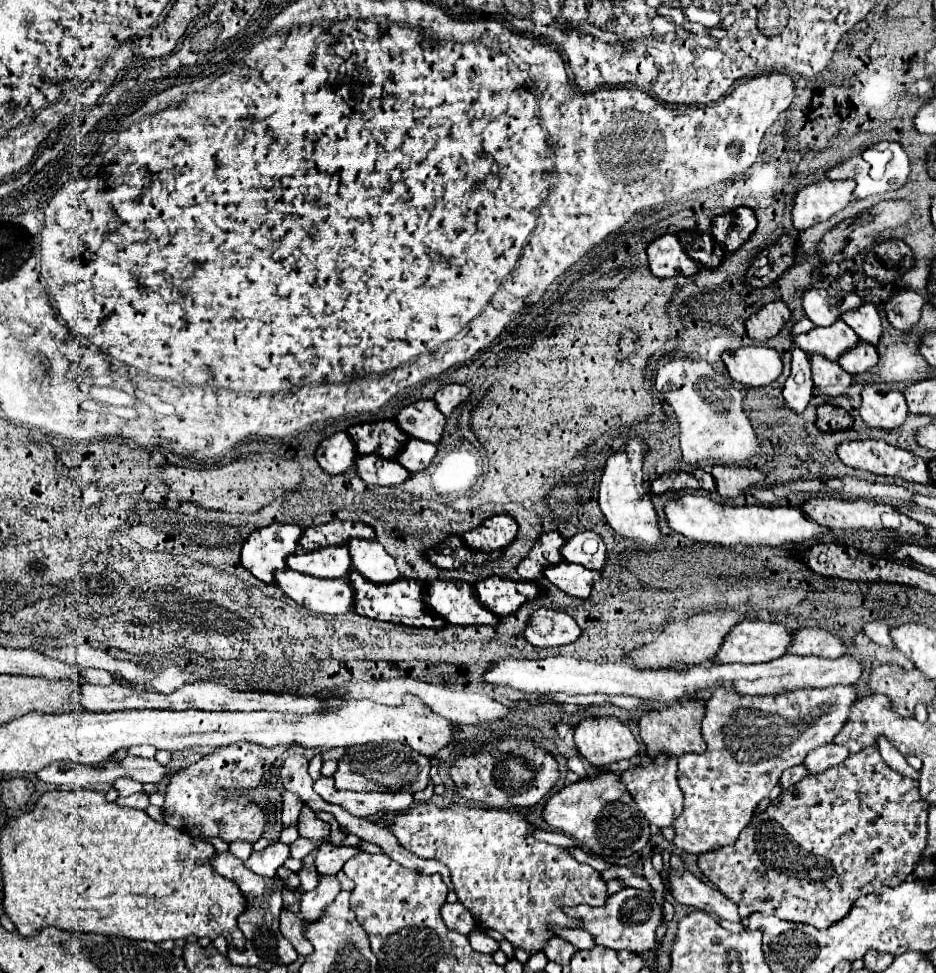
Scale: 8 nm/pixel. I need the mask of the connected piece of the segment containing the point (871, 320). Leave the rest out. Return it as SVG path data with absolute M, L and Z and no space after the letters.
M864 302L856 310L848 310L848 314L842 314L840 318L858 334L858 338L870 344L878 344L882 334L882 322L874 304Z

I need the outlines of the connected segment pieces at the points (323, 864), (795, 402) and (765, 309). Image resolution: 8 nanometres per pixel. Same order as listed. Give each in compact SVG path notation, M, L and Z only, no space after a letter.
M322 844L314 856L314 864L320 876L326 874L338 874L344 866L346 860L356 856L360 850L358 848L344 848L344 846L334 846L334 844Z
M794 352L794 364L792 364L792 374L788 376L784 388L782 388L782 396L784 396L784 404L786 408L790 408L792 412L800 414L812 396L812 374L810 374L810 364L808 364L808 356Z
M782 300L770 302L762 306L756 314L752 314L752 318L748 318L746 334L752 340L774 338L780 332L780 328L788 322L788 318L790 318L790 310Z

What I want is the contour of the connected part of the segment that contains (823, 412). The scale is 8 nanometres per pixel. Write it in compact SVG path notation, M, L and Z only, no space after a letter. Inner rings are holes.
M820 404L818 410L816 410L816 426L820 430L846 430L852 426L854 418L844 410L844 408L838 408L834 404Z

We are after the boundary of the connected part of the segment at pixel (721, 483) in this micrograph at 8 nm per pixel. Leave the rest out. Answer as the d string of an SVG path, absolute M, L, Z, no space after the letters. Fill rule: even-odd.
M712 466L712 476L722 498L736 498L756 482L758 470L746 466Z

